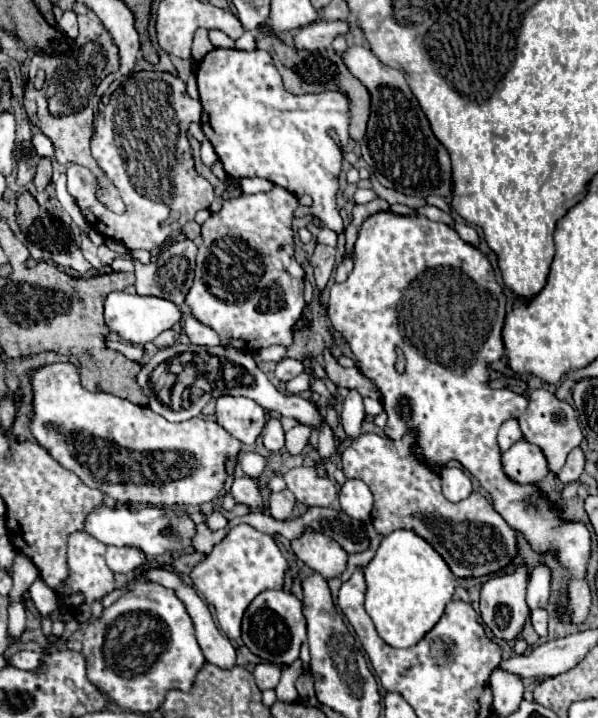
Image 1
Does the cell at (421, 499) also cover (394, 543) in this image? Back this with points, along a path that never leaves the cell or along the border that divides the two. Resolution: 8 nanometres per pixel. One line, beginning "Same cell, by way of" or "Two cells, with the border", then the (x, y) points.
Two cells, with the border (383, 537), (400, 529), (415, 532), (417, 536), (421, 536), (423, 540), (426, 540), (441, 555), (441, 558), (445, 560), (457, 580)

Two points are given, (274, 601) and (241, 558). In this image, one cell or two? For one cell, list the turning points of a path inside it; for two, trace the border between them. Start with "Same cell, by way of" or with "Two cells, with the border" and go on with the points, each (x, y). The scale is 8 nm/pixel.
Two cells, with the border (240, 640), (242, 637), (242, 619), (249, 604), (265, 590), (282, 591)

